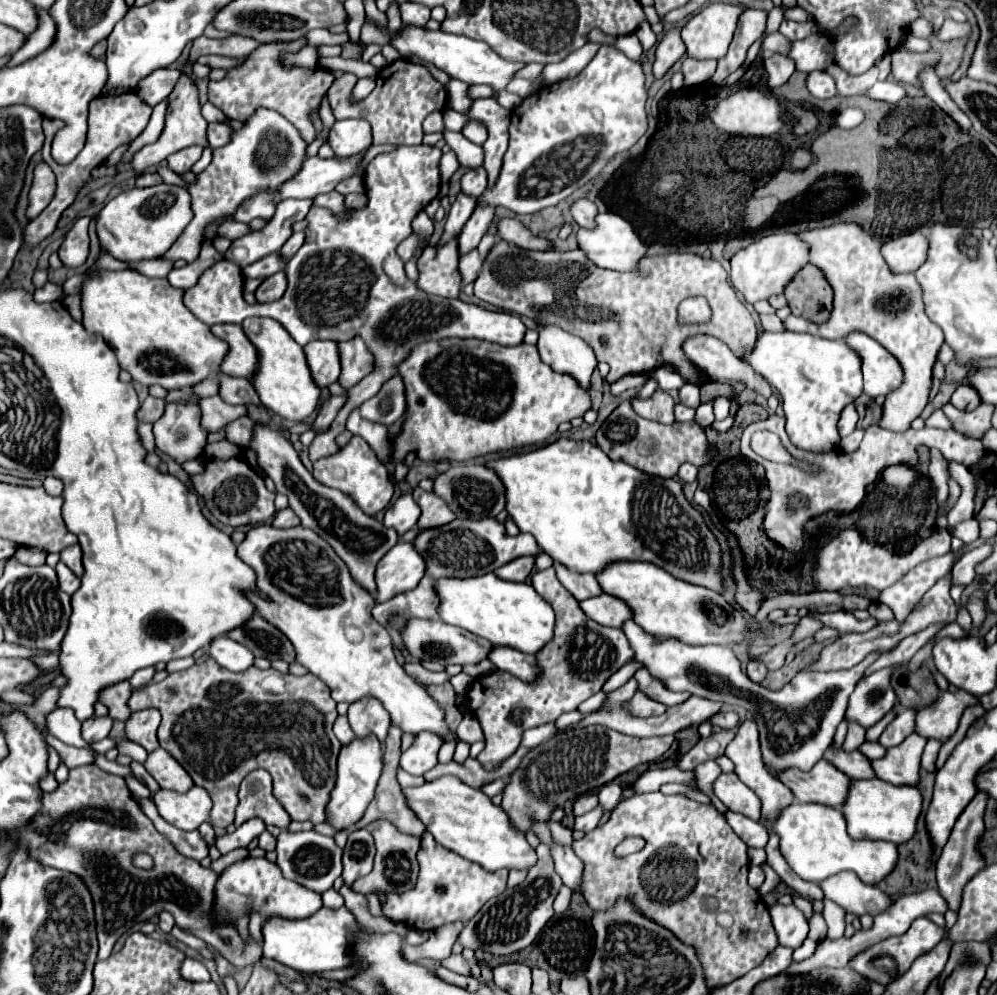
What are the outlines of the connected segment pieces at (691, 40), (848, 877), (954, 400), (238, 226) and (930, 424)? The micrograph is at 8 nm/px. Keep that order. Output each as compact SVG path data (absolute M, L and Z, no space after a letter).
M713 2L695 14L681 30L687 54L693 58L721 58L737 28L743 8L737 4Z
M839 872L831 878L825 878L819 882L819 886L827 900L837 902L841 908L857 916L877 916L891 904L891 900L877 886L867 886L851 872Z
M961 384L961 386L957 386L957 390L951 396L951 404L959 410L973 410L981 404L981 400L979 400L979 394L971 386Z
M231 220L231 222L223 222L223 224L217 228L215 236L219 236L219 238L229 238L229 240L235 240L235 238L243 236L243 234L245 234L245 230L249 230L249 228L247 228L247 224Z
M935 410L935 412L925 420L925 426L927 426L927 428L943 428L943 430L947 430L947 428L951 428L951 422L949 422L947 416L943 414L943 410Z

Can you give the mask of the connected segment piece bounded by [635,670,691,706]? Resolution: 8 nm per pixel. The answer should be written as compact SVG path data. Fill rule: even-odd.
M637 670L635 678L639 680L639 690L645 692L649 698L665 704L665 706L675 706L685 702L691 694L687 692L671 692L667 690L667 686L663 686L663 682L659 682L659 678L651 676L649 670Z

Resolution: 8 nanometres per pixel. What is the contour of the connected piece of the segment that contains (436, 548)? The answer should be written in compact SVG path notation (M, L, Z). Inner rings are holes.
M483 518L483 520L477 520L477 522L471 522L471 520L453 520L453 522L449 522L449 524L445 524L445 526L439 526L439 528L431 528L431 530L421 530L421 534L415 538L415 548L419 550L419 554L423 554L423 558L425 558L425 562L427 562L427 574L433 578L433 580L439 580L439 578L471 578L471 576L483 576L483 574L489 574L489 572L493 572L495 568L499 568L499 566L503 566L503 564L507 564L507 562L511 562L511 560L515 560L515 558L519 558L519 556L537 556L539 554L539 546L535 544L535 540L533 540L533 544L531 544L531 536L529 534L517 534L517 536L509 536L507 532L505 532L505 526L501 524L501 522L497 522L495 518Z

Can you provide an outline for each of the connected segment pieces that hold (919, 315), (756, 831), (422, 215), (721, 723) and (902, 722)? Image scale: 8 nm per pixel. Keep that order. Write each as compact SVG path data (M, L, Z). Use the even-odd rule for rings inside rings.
M835 224L821 230L799 232L799 238L809 246L811 264L823 270L829 286L835 292L833 310L827 322L811 322L789 316L783 326L791 332L815 334L821 338L839 340L845 334L859 330L875 338L903 366L903 384L885 396L883 414L877 422L891 432L911 428L911 422L921 414L931 390L931 368L943 344L943 332L927 318L921 300L921 286L913 274L893 274L881 256L881 242L867 234L857 224Z
M727 810L725 814L727 814L727 820L729 820L729 824L733 826L735 834L737 834L747 846L751 846L751 848L765 848L769 836L767 836L767 830L765 830L759 822L751 820L751 818L747 818L747 816L729 812L729 810Z
M419 210L419 214L415 214L415 218L411 222L411 228L413 228L413 234L431 238L431 234L433 234L433 220L427 216L425 210Z
M719 712L715 716L709 718L711 724L719 726L719 728L735 728L739 724L739 716L735 712Z
M905 708L897 714L897 718L885 728L885 732L879 738L879 744L885 748L897 746L905 736L909 736L915 730L915 708Z

